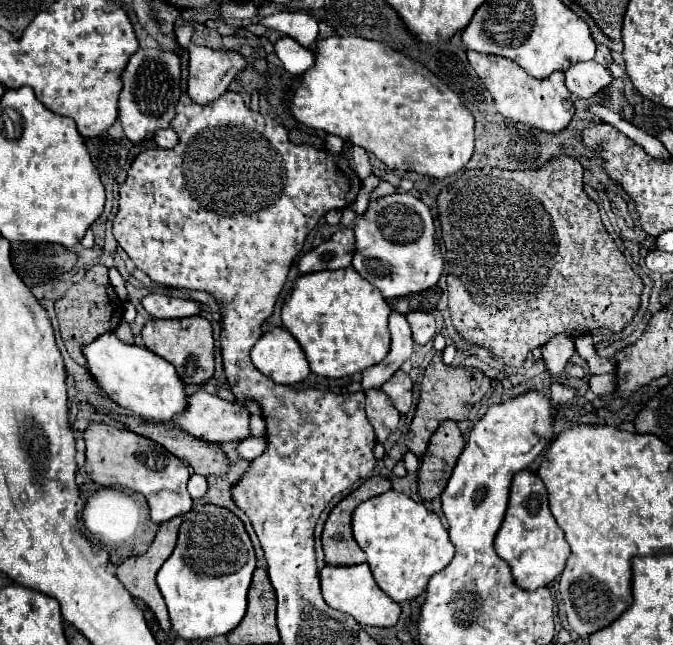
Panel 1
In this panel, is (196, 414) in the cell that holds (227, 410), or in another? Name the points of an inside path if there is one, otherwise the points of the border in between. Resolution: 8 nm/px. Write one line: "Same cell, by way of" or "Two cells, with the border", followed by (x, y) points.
Same cell, by way of (218, 425)

